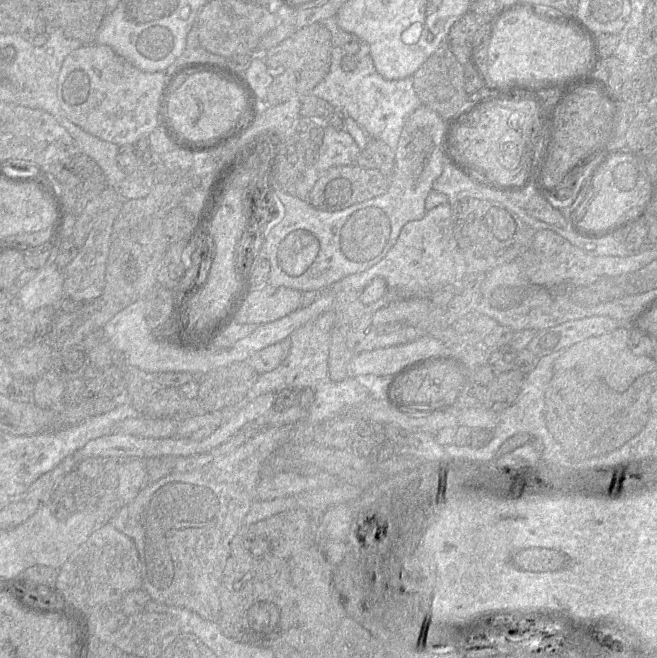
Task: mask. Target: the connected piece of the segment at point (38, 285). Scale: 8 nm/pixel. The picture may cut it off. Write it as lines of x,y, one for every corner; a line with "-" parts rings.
46,265
16,295
24,310
35,312
46,306
58,306
64,298
63,271

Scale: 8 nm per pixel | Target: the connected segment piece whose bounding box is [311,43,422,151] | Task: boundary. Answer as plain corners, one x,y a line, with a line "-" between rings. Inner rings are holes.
361,43
356,53
358,66
354,71
346,72
342,69
341,60
344,55
342,46
332,46
330,70
311,94
324,99
336,110
345,112
348,116
345,130
361,151
367,147
369,138
381,140
395,151
406,120
422,105
414,90
412,76
400,80
385,79
377,72
371,55
361,55

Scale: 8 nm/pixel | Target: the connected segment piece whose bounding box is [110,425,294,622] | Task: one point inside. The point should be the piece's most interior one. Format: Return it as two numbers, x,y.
182,525

